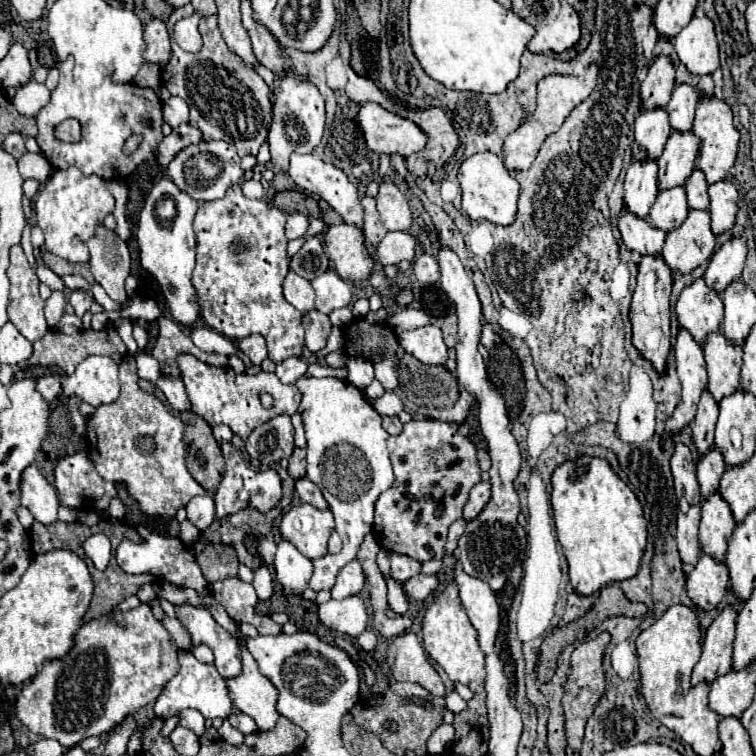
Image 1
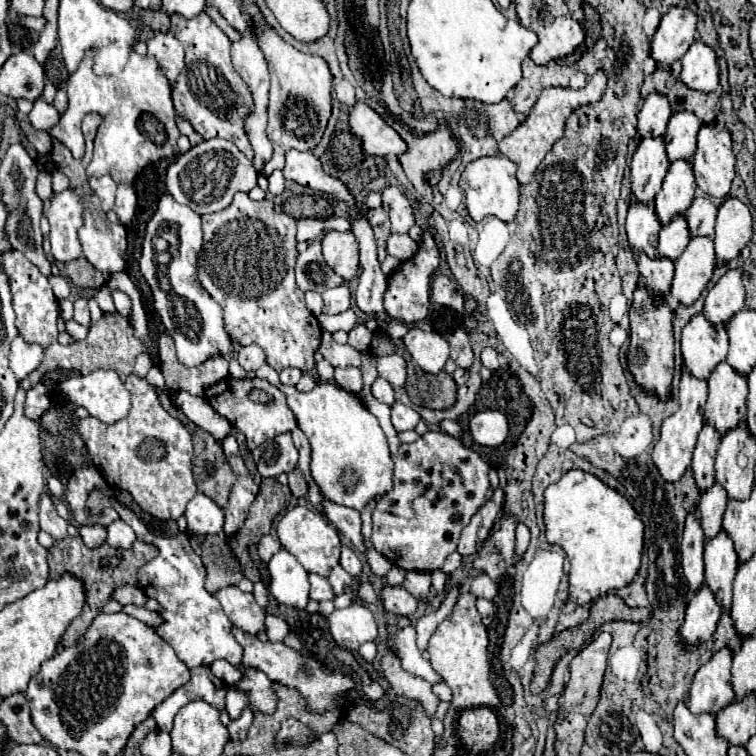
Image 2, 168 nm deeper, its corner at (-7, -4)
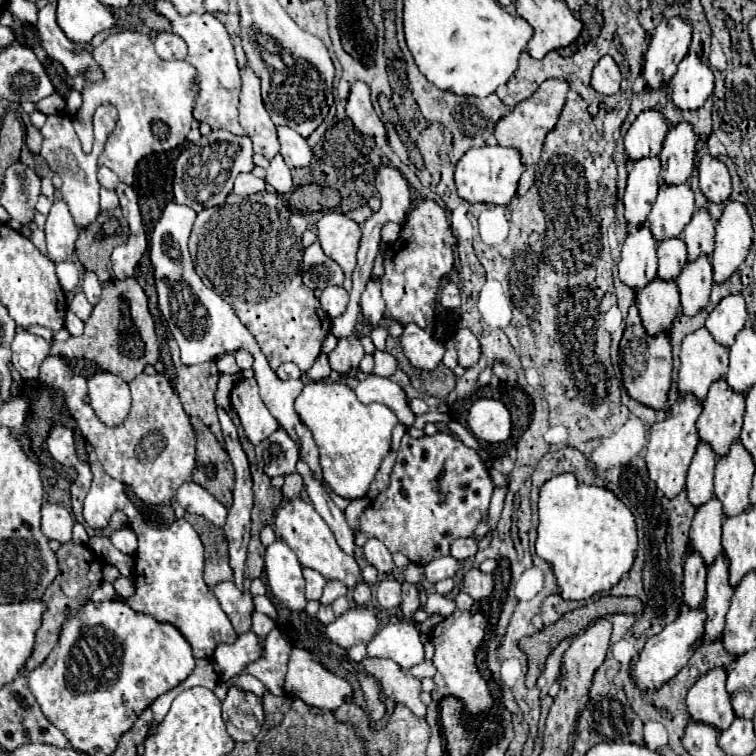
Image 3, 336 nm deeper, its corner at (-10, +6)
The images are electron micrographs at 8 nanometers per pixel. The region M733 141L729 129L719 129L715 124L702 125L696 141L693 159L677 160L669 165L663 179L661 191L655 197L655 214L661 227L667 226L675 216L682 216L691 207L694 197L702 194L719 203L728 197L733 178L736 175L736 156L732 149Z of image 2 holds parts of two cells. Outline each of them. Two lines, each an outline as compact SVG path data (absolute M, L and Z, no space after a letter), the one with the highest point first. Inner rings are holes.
M715 124L702 125L696 141L696 152L691 159L697 192L719 203L728 197L733 178L736 175L736 156L732 149L733 141L729 129L719 129Z
M677 160L670 163L654 203L655 214L661 227L671 223L675 216L682 216L687 212L698 194L697 189L691 161Z

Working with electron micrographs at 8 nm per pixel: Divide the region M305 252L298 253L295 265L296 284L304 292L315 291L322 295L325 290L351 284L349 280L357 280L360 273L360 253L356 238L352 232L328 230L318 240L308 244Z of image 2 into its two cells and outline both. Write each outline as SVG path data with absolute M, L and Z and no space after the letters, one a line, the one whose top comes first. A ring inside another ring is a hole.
M328 230L321 237L322 254L325 262L344 283L357 280L360 273L360 253L356 238L352 232Z
M321 238L308 244L305 252L298 253L295 265L296 284L304 292L315 291L322 295L325 290L344 284L325 262Z

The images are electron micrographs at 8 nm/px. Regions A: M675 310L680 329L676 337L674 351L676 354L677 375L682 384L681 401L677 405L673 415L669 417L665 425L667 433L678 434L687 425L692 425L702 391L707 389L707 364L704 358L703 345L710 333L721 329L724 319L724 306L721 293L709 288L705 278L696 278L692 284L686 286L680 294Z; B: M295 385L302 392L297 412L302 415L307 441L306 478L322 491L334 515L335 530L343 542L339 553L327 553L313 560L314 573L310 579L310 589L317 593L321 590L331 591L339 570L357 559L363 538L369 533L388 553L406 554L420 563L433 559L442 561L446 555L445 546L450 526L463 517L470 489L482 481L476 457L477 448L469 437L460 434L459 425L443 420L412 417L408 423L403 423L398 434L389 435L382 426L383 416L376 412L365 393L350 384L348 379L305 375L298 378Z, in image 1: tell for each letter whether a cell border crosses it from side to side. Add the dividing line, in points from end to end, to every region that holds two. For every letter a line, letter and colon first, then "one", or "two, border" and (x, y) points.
A: two, border (681, 327), (691, 336), (702, 345)
B: two, border (389, 435), (386, 446), (394, 478), (391, 485), (374, 503), (371, 532)

